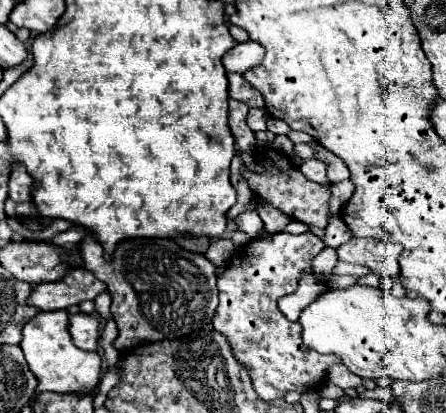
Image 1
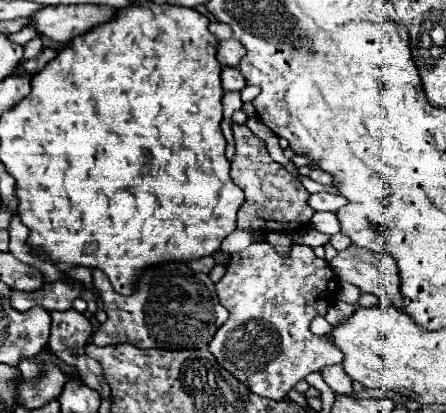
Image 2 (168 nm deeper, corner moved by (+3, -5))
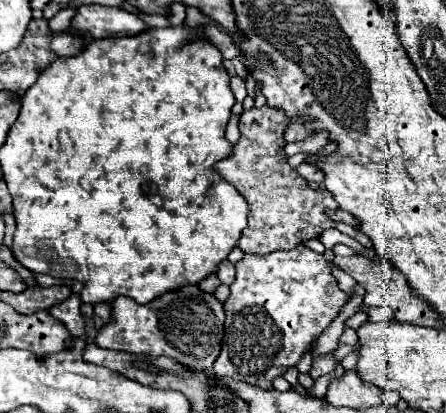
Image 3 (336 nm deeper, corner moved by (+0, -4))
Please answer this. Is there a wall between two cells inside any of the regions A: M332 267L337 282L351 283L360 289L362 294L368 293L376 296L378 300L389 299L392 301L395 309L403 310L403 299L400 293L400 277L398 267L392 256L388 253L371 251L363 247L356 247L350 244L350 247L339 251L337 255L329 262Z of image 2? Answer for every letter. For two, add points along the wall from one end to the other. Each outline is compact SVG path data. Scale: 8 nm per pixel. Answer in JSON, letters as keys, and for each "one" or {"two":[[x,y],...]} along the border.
{"A":"one"}

